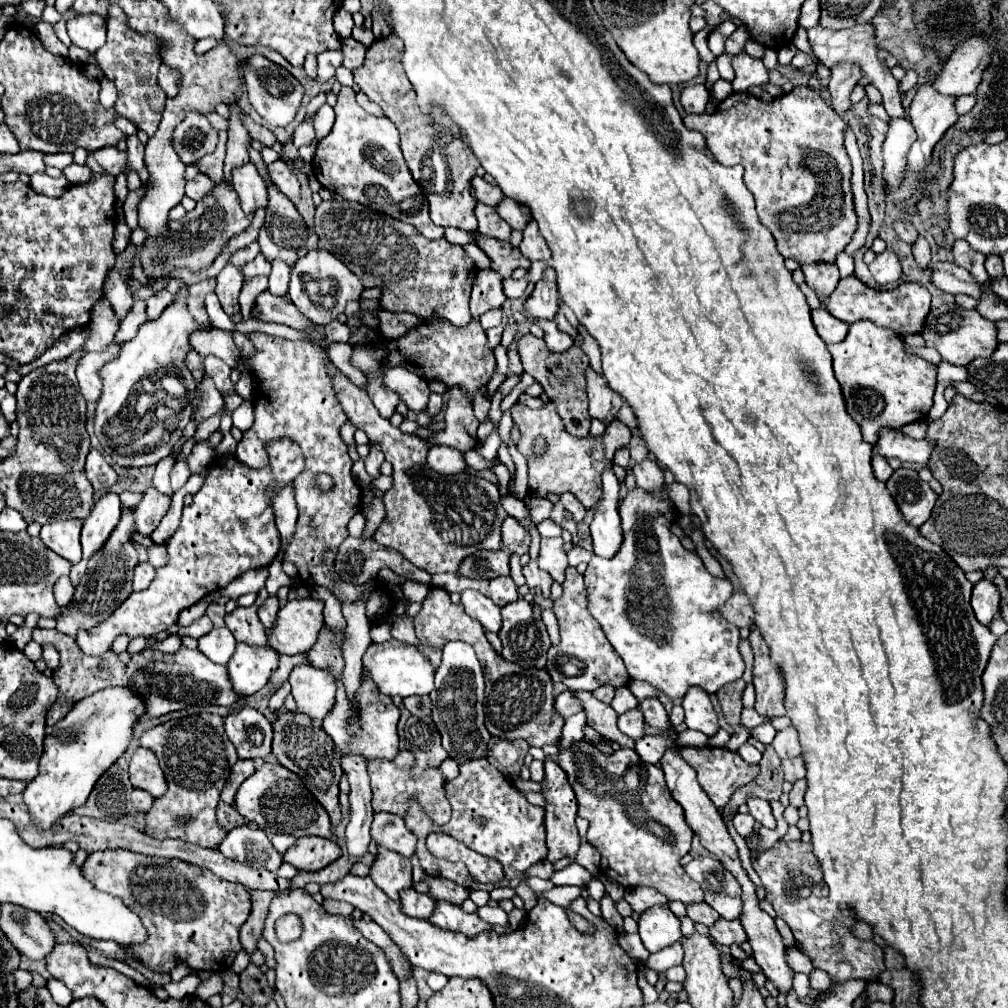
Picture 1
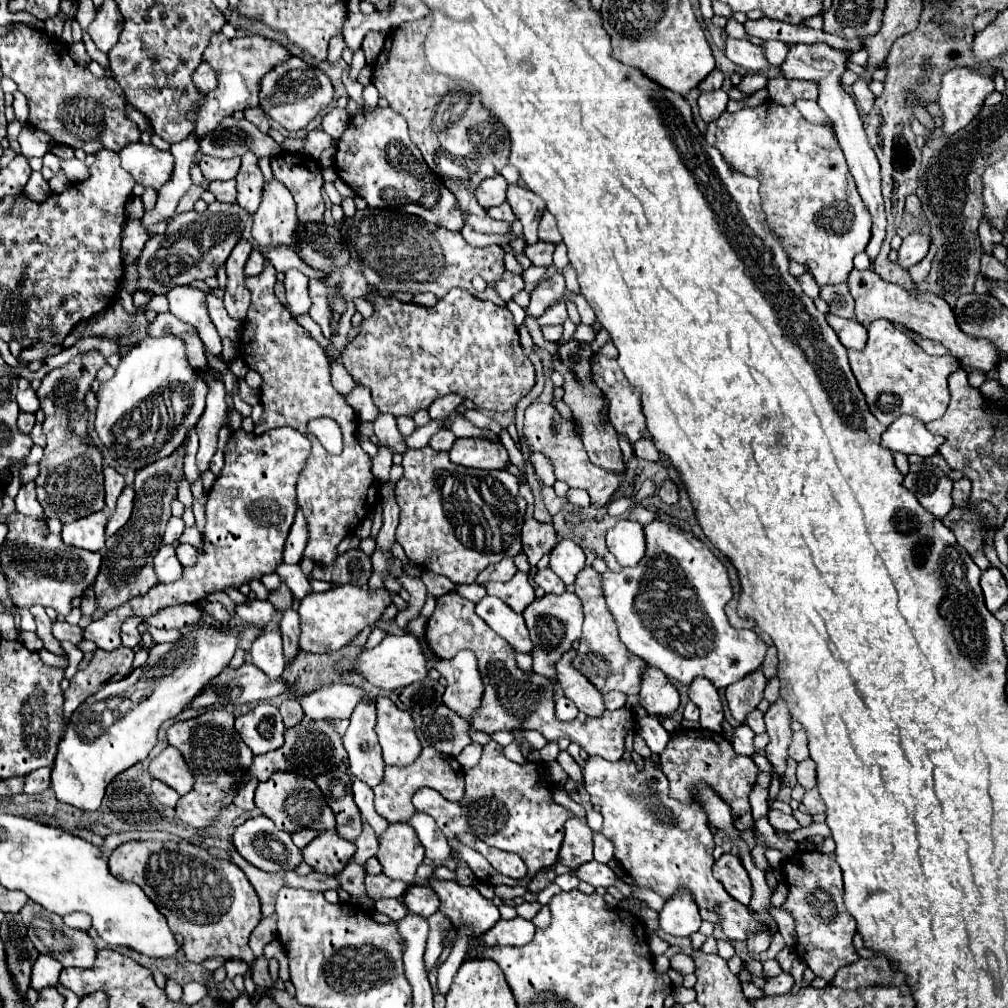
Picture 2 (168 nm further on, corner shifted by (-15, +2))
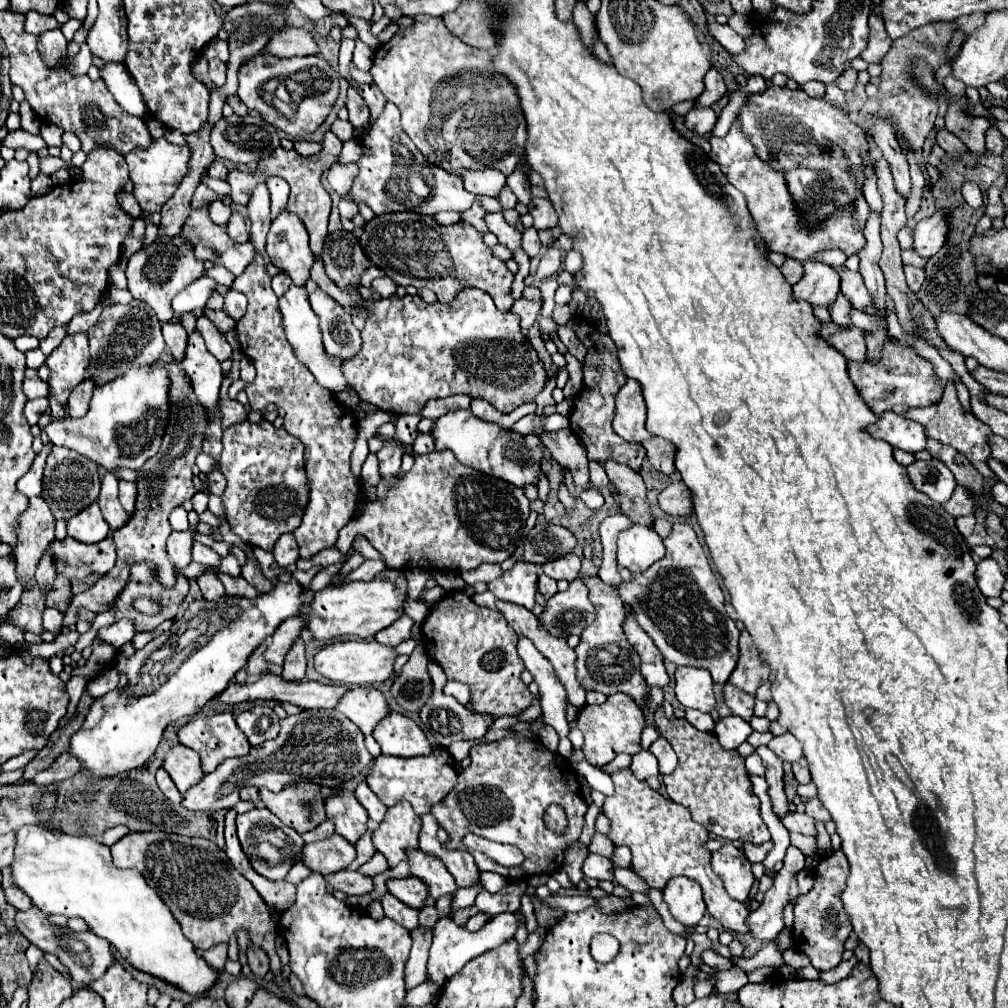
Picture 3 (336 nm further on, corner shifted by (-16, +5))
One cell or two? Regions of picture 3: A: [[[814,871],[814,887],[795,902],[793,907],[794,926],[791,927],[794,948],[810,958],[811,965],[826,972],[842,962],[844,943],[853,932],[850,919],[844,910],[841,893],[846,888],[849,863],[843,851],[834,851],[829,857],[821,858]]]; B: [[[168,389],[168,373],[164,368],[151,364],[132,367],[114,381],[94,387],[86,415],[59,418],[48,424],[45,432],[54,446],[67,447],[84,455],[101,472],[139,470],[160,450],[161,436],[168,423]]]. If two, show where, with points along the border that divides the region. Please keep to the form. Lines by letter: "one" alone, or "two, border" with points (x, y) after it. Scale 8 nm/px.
A: one
B: one

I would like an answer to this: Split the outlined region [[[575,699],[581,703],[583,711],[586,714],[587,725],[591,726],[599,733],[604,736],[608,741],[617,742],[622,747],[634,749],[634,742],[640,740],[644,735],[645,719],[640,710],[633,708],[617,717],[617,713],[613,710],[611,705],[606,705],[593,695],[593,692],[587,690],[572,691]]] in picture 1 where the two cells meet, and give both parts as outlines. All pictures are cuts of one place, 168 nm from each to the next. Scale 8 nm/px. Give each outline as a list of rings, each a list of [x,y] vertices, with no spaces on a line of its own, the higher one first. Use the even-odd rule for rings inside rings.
[[[587,690],[572,691],[575,699],[581,703],[586,714],[587,725],[591,726],[608,741],[617,742],[622,747],[634,749],[632,738],[620,732],[617,725],[617,713],[611,705],[606,705]]]
[[[633,708],[617,717],[617,725],[620,732],[623,732],[632,740],[640,740],[644,735],[645,719],[640,710]]]

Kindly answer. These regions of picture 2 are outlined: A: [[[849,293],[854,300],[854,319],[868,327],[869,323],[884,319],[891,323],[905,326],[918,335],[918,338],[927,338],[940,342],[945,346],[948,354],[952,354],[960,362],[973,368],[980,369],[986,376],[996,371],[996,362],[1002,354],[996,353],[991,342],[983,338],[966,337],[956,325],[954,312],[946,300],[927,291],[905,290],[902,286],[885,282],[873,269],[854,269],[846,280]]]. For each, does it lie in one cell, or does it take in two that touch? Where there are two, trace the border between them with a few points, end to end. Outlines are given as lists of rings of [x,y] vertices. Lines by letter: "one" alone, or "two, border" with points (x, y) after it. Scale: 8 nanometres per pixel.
A: one

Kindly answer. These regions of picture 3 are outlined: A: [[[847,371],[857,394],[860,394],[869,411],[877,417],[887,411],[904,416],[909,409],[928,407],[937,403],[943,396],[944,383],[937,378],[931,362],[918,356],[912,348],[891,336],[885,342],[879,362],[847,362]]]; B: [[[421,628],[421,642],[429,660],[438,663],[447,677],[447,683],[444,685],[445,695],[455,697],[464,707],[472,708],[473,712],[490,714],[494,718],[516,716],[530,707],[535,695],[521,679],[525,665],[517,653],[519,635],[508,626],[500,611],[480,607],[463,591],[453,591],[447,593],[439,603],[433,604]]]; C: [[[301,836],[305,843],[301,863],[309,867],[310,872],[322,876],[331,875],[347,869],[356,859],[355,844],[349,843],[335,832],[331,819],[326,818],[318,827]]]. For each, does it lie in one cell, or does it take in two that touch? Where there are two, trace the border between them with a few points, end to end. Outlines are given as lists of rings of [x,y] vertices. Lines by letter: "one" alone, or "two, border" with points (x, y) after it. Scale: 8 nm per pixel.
A: one
B: two, border (447, 681), (458, 680), (469, 688), (471, 693), (469, 704), (471, 707)
C: two, border (335, 832), (325, 838), (305, 844)

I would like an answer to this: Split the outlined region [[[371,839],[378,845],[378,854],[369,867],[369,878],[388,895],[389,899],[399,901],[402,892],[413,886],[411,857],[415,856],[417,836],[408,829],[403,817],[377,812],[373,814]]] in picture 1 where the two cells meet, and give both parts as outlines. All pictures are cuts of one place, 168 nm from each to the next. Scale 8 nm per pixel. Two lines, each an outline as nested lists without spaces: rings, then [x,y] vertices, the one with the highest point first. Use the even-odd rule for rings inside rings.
[[[377,812],[373,814],[371,839],[379,847],[393,850],[404,857],[415,856],[417,836],[408,829],[406,821],[397,814]]]
[[[378,846],[378,854],[369,867],[369,878],[389,899],[399,901],[402,892],[413,886],[411,857]]]

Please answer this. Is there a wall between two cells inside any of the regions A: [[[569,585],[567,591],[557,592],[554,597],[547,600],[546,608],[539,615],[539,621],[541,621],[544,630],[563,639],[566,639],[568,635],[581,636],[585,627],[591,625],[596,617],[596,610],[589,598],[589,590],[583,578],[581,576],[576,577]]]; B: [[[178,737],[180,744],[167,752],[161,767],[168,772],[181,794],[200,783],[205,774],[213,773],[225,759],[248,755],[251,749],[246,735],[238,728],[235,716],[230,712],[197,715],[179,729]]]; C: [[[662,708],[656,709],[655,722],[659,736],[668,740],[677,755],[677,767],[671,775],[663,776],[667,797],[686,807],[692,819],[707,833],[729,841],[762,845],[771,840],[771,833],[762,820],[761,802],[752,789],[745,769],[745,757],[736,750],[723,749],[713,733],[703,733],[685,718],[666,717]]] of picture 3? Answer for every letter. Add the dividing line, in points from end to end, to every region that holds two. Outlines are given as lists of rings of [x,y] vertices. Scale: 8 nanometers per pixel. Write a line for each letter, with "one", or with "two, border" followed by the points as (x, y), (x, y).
A: one
B: two, border (180, 744), (191, 748), (199, 756), (201, 768), (205, 773)
C: one

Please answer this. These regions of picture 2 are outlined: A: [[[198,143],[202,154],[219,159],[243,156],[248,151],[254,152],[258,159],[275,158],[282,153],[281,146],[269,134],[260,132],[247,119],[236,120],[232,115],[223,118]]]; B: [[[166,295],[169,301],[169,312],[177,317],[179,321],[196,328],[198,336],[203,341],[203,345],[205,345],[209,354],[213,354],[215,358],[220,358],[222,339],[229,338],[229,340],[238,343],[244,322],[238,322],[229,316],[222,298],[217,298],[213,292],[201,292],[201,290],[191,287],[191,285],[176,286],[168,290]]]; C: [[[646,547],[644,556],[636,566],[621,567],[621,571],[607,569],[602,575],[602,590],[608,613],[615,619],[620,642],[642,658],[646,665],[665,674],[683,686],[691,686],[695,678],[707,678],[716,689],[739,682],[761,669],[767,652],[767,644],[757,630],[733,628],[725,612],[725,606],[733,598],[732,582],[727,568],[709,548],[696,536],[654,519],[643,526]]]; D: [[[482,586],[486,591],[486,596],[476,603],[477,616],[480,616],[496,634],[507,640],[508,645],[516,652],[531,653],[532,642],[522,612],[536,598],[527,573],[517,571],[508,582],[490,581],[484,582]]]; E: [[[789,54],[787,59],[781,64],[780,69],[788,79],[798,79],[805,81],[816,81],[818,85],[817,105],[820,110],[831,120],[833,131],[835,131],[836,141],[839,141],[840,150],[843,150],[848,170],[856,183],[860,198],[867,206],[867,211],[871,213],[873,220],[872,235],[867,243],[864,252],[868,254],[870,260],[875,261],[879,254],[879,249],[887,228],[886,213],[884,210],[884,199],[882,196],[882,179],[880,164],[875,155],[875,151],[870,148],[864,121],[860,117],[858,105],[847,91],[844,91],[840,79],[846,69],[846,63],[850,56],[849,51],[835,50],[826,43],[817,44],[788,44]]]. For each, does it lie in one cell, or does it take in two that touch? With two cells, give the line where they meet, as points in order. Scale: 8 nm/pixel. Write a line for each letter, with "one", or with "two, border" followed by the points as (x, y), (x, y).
A: one
B: two, border (205, 293), (207, 313), (221, 339)
C: one
D: two, border (486, 595), (499, 597), (516, 612), (521, 613)
E: one

